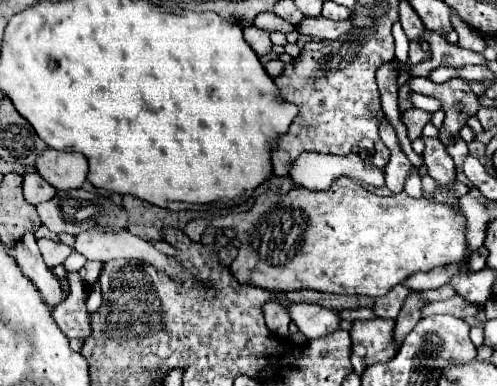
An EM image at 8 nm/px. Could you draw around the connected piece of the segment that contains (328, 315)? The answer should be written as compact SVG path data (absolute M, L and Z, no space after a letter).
M292 303L286 307L290 319L294 325L306 335L308 341L330 335L338 329L340 317L336 311L324 309L320 305L308 305L308 303Z

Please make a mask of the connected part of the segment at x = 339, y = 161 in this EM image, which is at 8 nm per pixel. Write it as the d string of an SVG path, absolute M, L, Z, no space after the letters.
M302 151L290 167L290 179L306 189L330 189L338 177L352 177L366 185L384 185L382 169L364 165L360 155L324 155L318 151Z

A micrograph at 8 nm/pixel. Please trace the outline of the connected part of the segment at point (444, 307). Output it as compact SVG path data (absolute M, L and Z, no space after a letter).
M458 295L446 299L446 301L438 301L438 303L428 303L420 309L422 317L430 317L430 315L438 315L438 313L444 313L444 315L452 315L452 317L470 317L470 315L476 315L480 311L480 307L472 307L470 303L464 303L464 299L460 299Z

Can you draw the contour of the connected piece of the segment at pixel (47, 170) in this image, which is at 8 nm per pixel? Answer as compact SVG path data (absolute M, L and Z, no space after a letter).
M46 149L38 155L36 169L56 189L80 189L88 175L88 161L76 151Z

